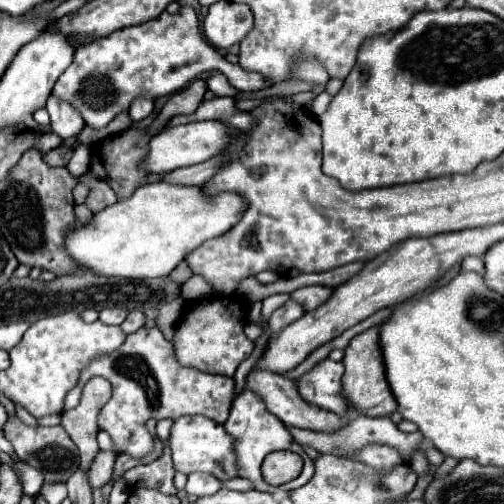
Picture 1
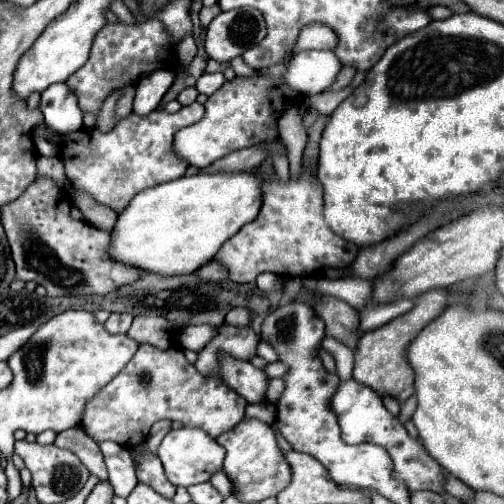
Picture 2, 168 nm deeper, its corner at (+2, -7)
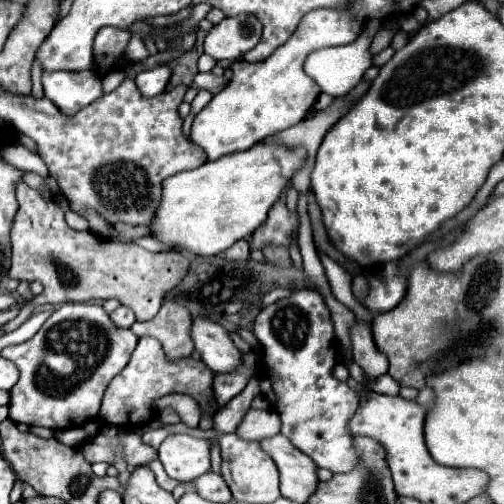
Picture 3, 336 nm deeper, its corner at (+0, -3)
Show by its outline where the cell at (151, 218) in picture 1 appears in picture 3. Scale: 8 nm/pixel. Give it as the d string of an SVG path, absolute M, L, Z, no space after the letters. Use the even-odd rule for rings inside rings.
M256 144L246 152L234 152L214 162L206 162L196 170L186 170L164 180L164 198L152 222L152 236L174 250L188 250L200 256L214 256L228 250L234 242L250 236L260 224L266 222L268 210L280 198L282 190L290 184L294 172L306 164L306 148L288 148L280 144Z

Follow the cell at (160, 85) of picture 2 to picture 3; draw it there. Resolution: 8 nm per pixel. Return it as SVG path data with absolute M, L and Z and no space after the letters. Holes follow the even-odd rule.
M156 66L152 70L144 70L135 77L135 83L142 96L156 96L166 90L166 84L170 80L170 68L168 66Z

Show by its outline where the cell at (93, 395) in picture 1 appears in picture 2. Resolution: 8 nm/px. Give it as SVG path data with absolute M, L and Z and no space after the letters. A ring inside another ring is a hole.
M74 426L74 428L68 428L68 430L60 432L56 436L54 444L60 446L60 448L66 448L70 452L74 452L82 464L86 464L86 468L90 470L90 474L98 476L100 480L108 478L106 464L102 460L99 445L92 438L86 436L86 432L80 426Z

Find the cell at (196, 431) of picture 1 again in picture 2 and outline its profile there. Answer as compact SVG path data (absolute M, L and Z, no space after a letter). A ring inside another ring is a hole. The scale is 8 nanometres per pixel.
M178 428L178 430L170 430L160 448L158 448L158 458L164 464L166 476L174 486L192 486L198 482L208 482L212 478L212 474L216 474L218 470L222 470L222 460L224 460L224 448L210 438L202 428Z

